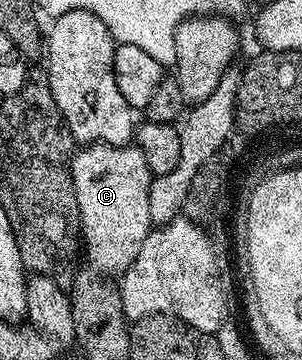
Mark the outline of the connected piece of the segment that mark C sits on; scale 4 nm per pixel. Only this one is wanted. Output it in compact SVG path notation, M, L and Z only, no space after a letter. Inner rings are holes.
M88 143L72 154L72 182L74 195L78 199L82 253L88 256L87 264L101 275L122 275L138 259L142 243L154 226L150 219L150 187L152 172L148 170L146 155L134 143L126 145L102 145Z

